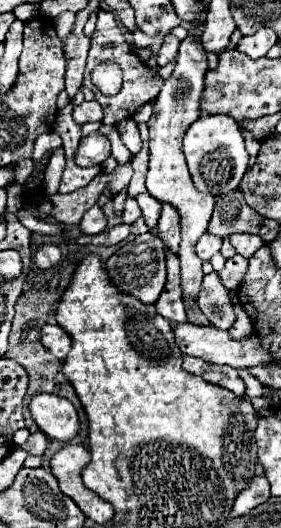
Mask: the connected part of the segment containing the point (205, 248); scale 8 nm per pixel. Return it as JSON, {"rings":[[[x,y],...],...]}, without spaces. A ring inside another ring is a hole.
{"rings":[[[206,231],[206,233],[200,237],[200,241],[196,243],[196,253],[198,253],[198,257],[200,257],[202,261],[208,261],[214,253],[220,251],[220,245],[222,245],[222,239],[220,239],[218,235],[212,235],[212,233]]]}

